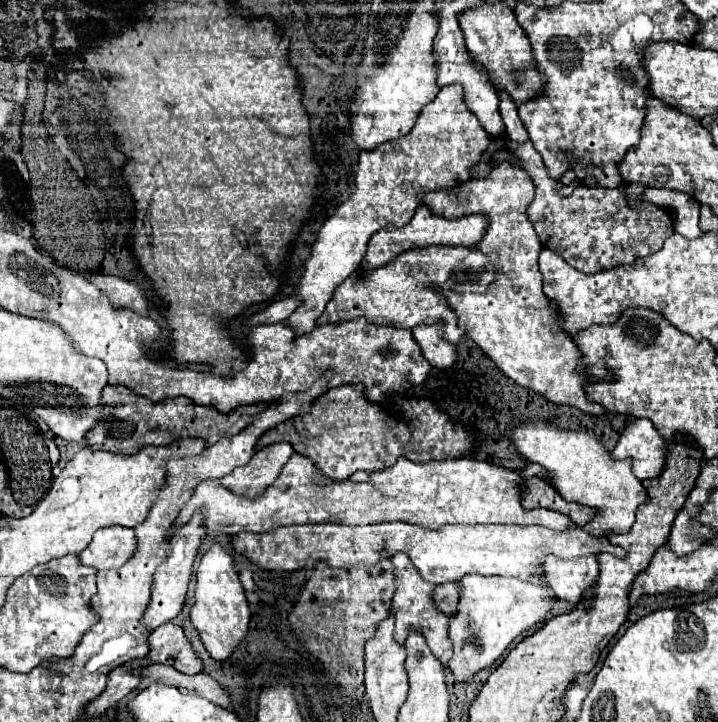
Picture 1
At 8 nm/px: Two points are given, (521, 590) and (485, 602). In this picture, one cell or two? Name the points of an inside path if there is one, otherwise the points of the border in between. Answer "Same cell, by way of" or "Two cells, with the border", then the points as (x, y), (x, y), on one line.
Same cell, by way of (503, 598)

